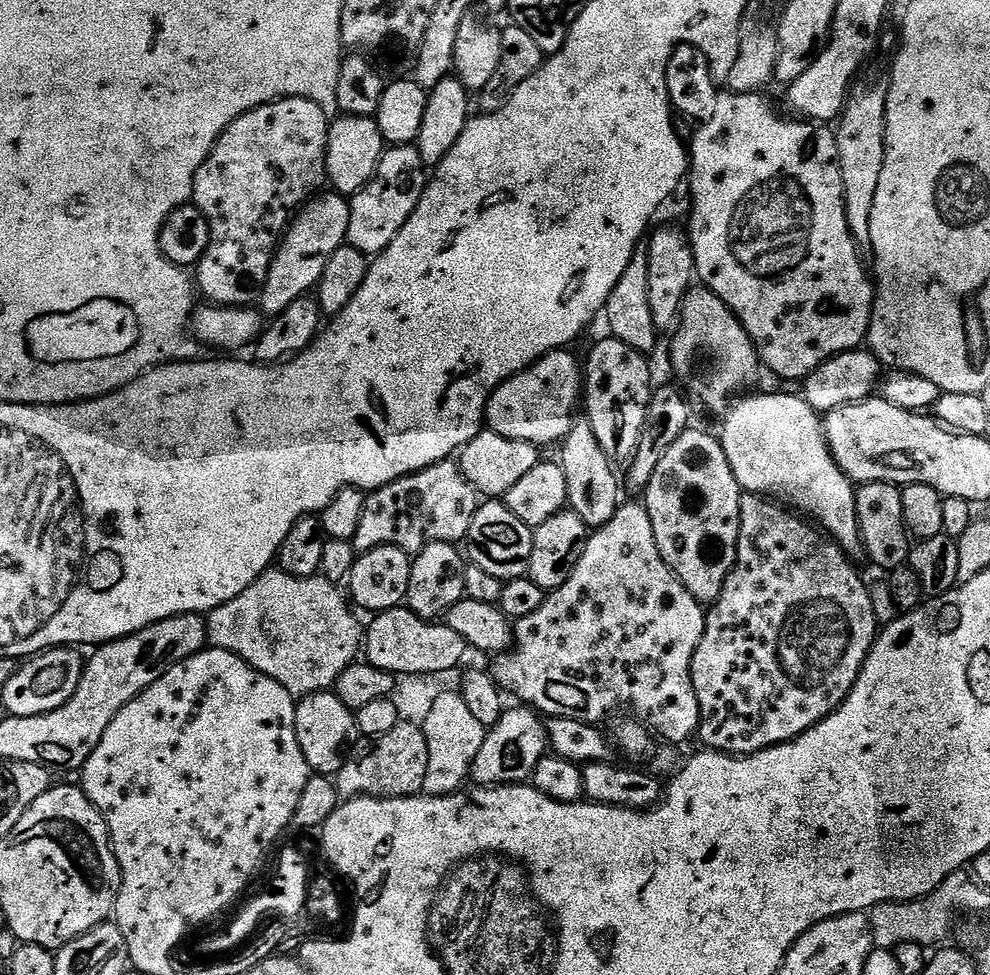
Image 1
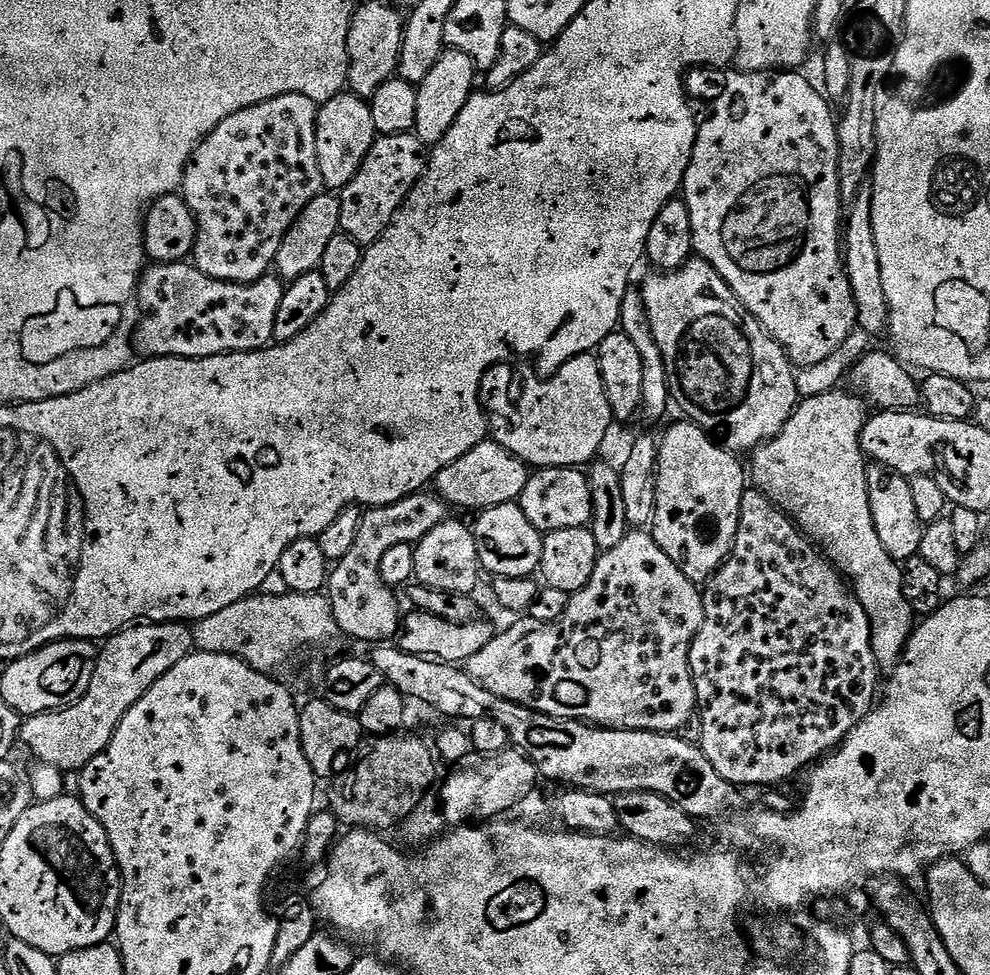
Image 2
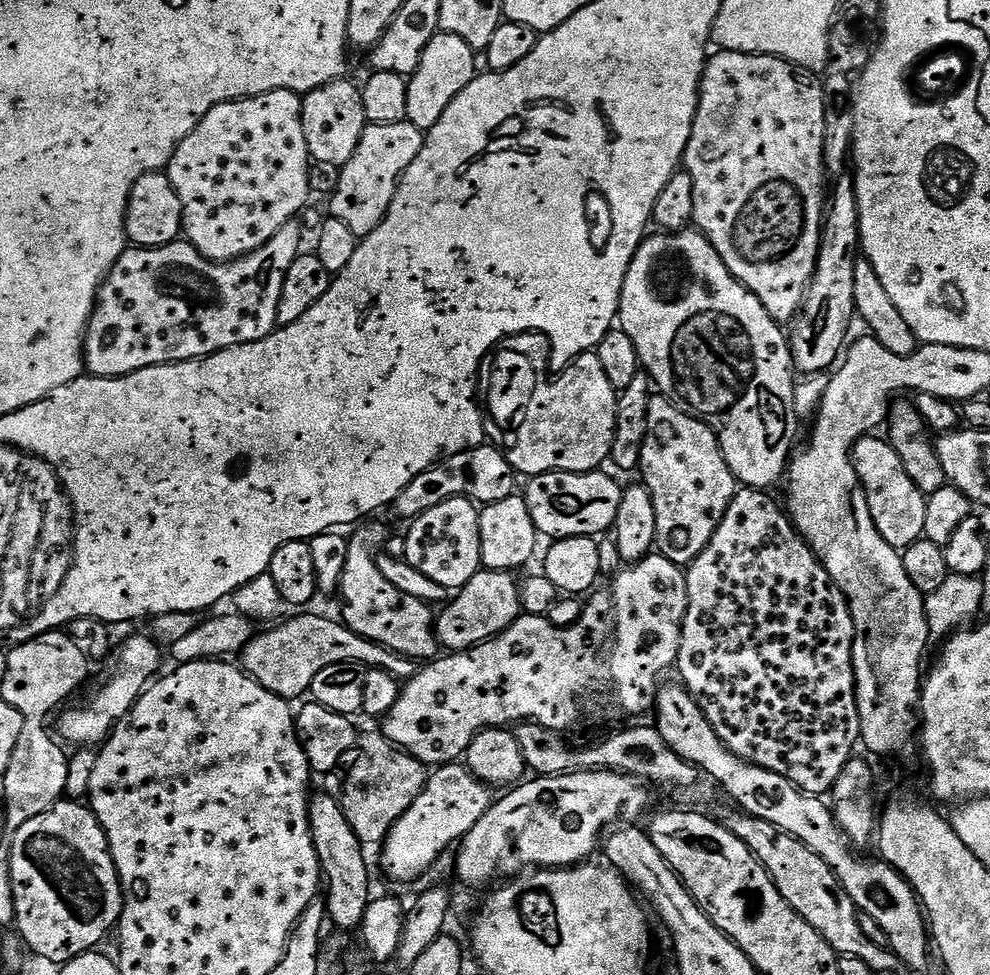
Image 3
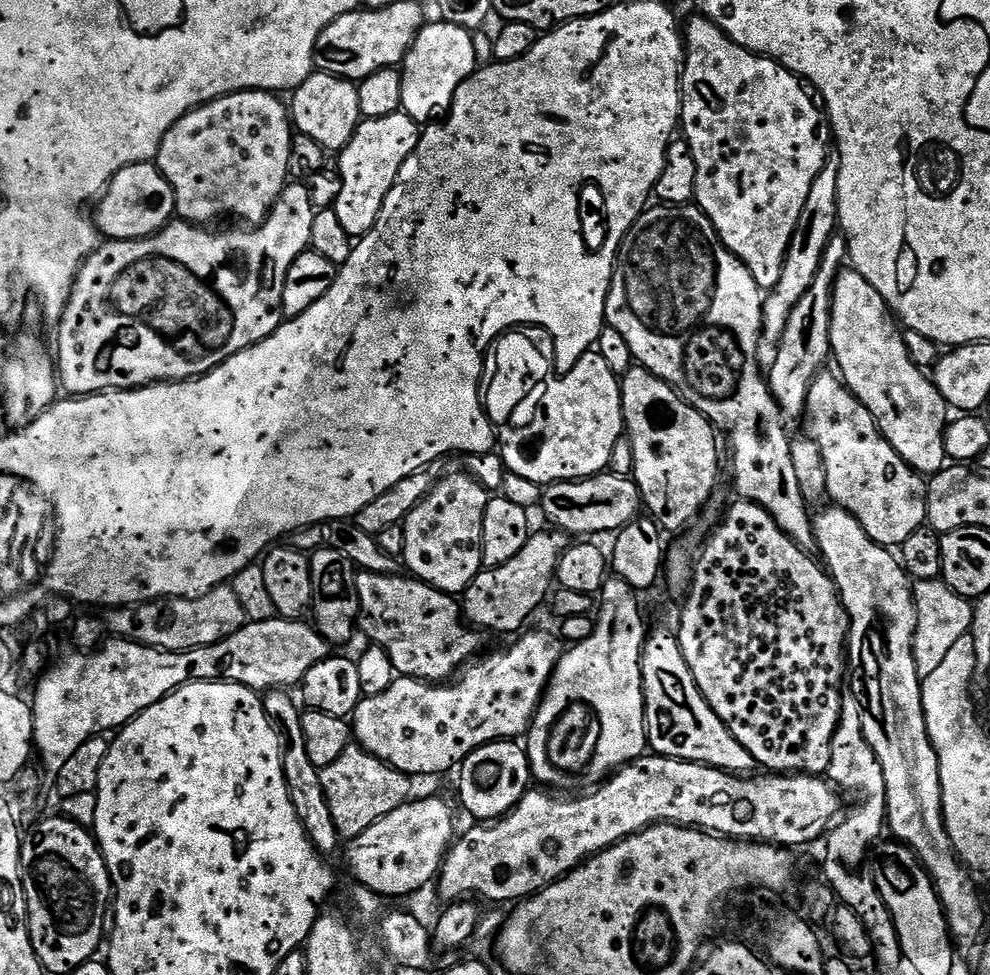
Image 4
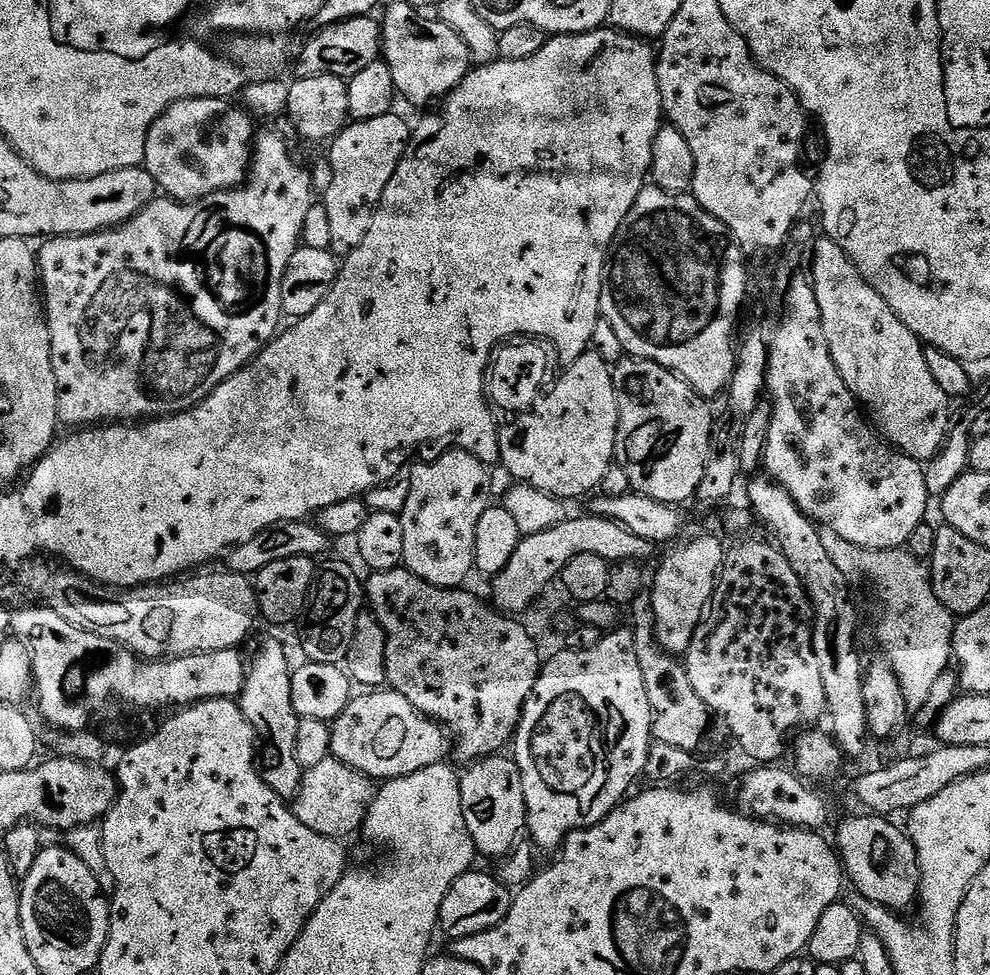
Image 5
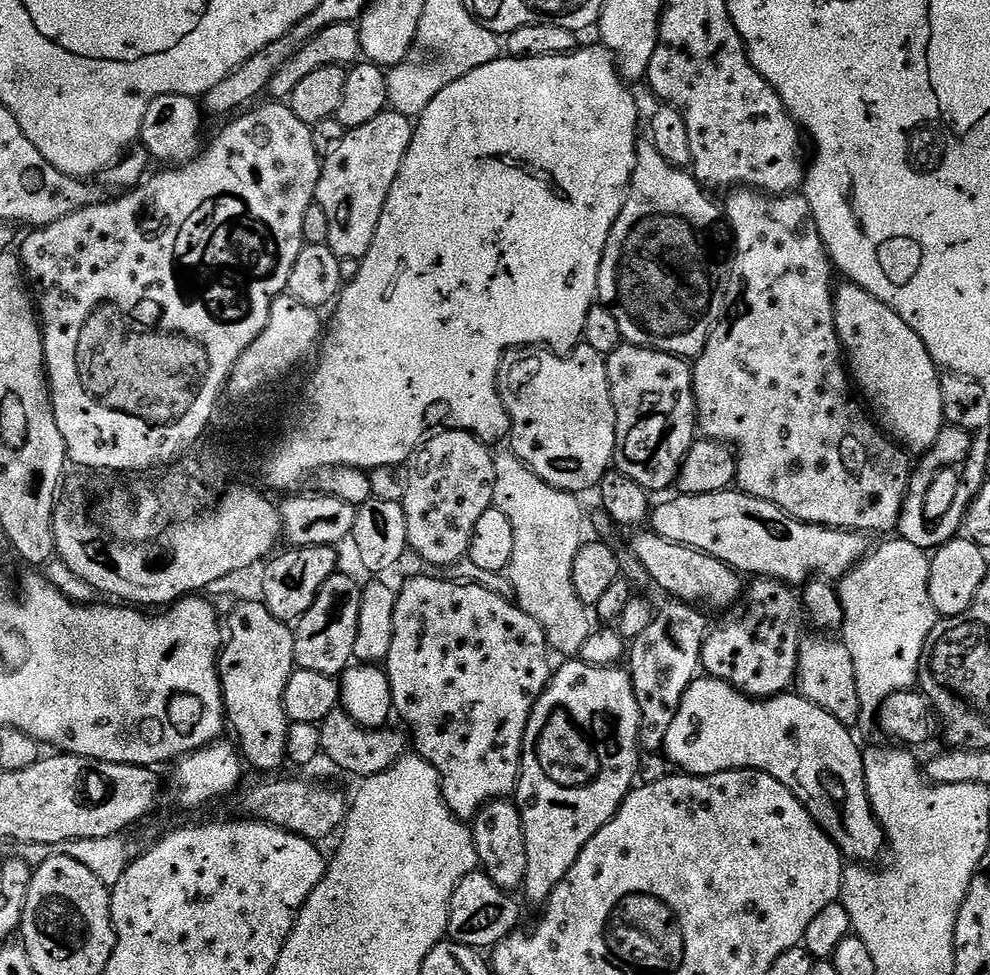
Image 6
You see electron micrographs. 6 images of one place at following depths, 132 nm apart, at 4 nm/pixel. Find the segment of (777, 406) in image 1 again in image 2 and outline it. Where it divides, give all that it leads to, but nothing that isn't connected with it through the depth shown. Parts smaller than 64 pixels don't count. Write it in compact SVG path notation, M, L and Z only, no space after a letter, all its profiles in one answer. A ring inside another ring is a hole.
M831 390L816 397L805 395L779 434L751 453L750 480L781 512L791 516L793 524L816 545L828 563L850 585L862 610L866 610L868 615L877 665L881 669L891 670L899 664L900 655L912 637L914 613L903 593L901 565L893 556L886 554L886 546L882 546L878 530L874 530L874 514L870 514L869 465L860 448L860 435L870 415L870 408L855 391L840 391Z

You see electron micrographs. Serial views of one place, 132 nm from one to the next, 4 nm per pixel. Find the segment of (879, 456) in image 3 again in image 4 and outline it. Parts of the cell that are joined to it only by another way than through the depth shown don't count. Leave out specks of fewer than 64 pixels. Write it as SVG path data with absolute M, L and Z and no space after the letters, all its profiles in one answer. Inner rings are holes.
M821 370L812 379L808 401L804 406L808 420L808 436L818 444L825 464L827 499L835 507L844 508L866 530L874 543L889 550L896 550L919 528L925 527L928 519L928 486L925 477L915 472L897 454L894 446L876 429L874 418L849 388L844 387L839 375Z

